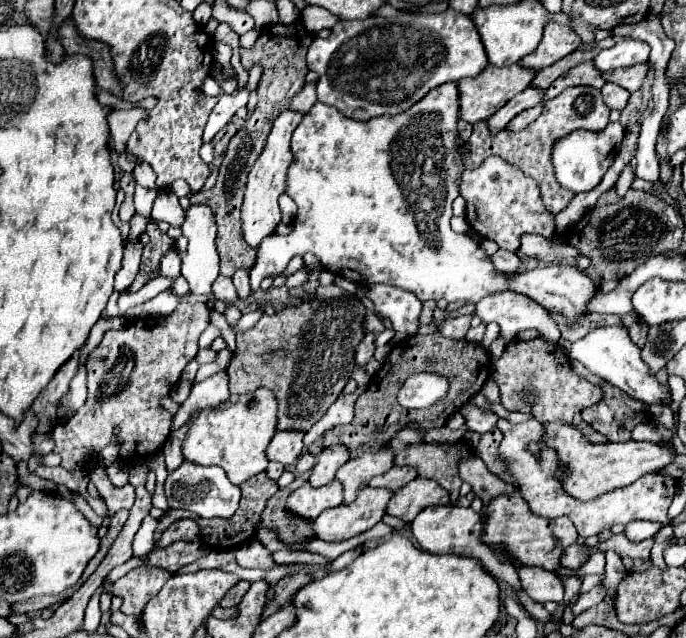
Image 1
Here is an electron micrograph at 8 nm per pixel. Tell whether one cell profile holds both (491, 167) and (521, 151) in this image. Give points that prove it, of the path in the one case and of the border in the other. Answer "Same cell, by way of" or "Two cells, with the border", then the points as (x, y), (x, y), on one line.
Two cells, with the border (465, 169), (473, 170), (479, 168), (480, 164), (489, 157), (502, 157), (506, 159), (506, 162), (517, 166), (524, 174), (536, 180), (539, 187)

